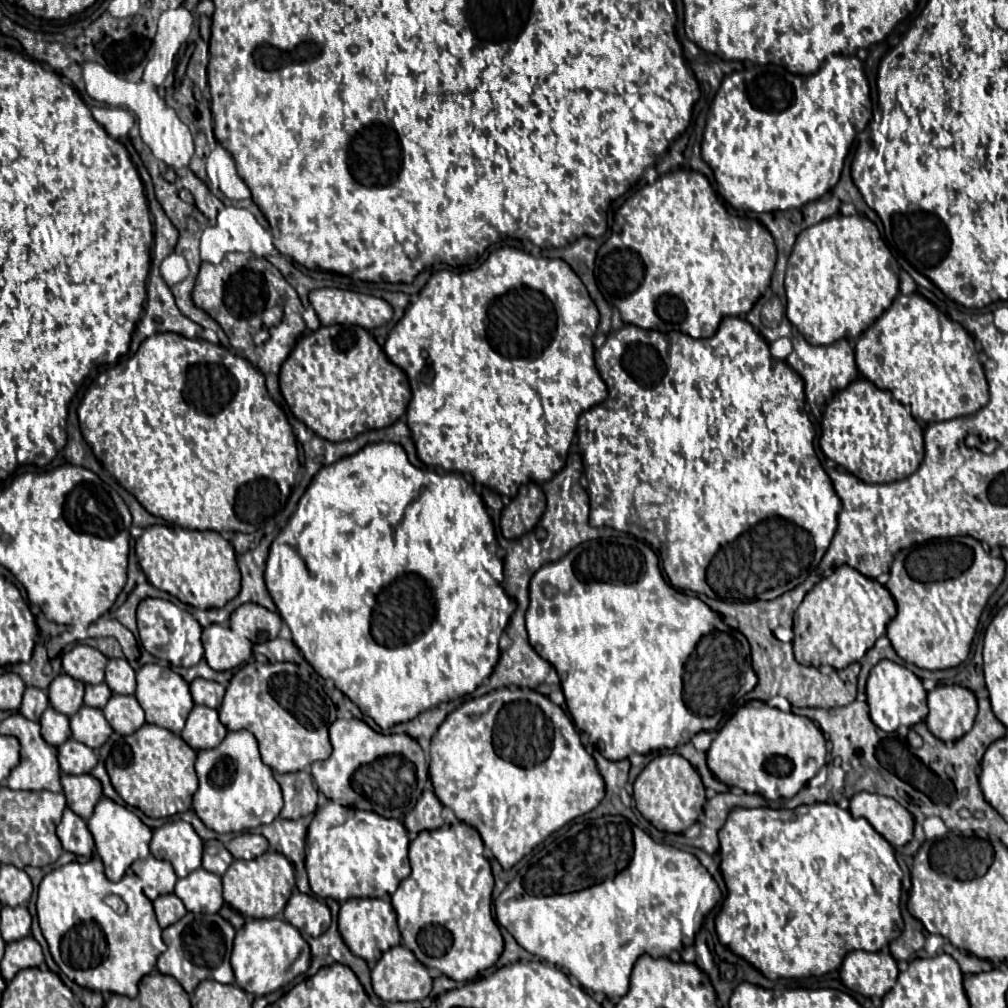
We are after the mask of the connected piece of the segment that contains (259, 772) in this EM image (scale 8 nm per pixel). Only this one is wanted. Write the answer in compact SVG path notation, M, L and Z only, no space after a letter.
M229 731L227 737L213 749L197 753L195 771L199 789L193 795L193 811L217 833L243 833L259 825L273 823L283 807L281 787L269 765L261 761L257 739L249 731Z

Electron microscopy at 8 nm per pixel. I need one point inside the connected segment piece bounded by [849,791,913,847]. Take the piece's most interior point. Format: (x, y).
(893, 821)

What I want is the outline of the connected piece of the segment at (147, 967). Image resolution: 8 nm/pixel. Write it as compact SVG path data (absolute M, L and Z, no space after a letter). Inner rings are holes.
M91 859L87 863L67 863L51 873L47 873L39 885L39 897L37 897L37 915L39 925L43 931L43 937L49 943L49 951L59 965L59 969L81 987L101 991L101 993L117 993L127 997L137 997L137 985L143 975L151 973L155 969L157 957L167 949L161 937L161 927L153 913L153 903L143 893L141 879L137 875L129 873L121 881L113 883L103 873L101 859ZM119 895L127 903L127 913L119 915L115 913L107 903L105 897Z

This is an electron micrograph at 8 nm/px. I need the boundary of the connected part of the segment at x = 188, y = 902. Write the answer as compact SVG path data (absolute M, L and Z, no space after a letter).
M199 867L175 885L175 895L193 913L217 913L223 907L221 877Z

